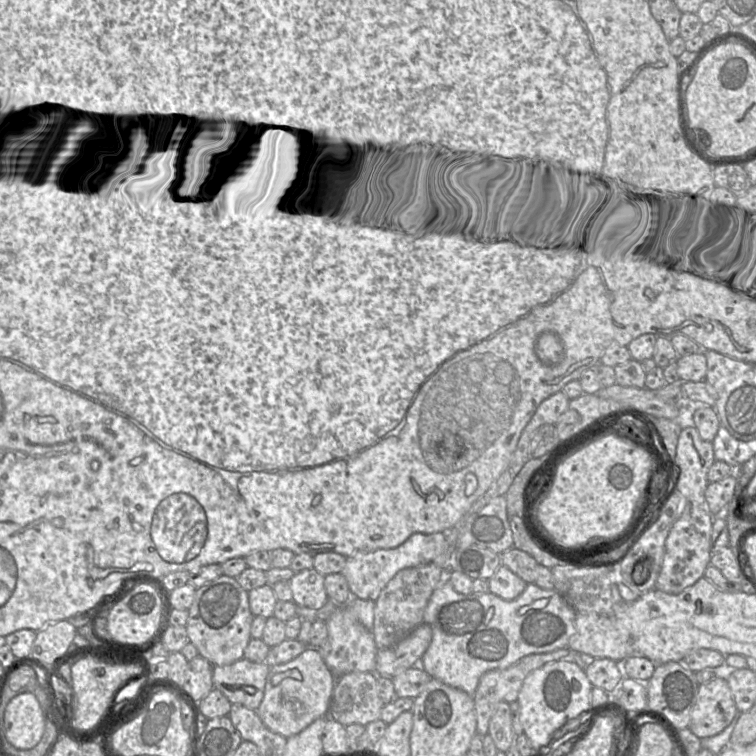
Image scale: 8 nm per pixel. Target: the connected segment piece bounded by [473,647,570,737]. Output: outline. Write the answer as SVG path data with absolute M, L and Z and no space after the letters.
M562 648L554 650L552 652L541 653L541 654L531 654L520 659L514 665L505 669L494 669L484 673L479 682L477 689L473 695L474 708L476 713L476 734L484 737L488 734L489 722L494 712L495 706L499 702L512 703L517 701L519 691L525 678L532 671L542 667L543 665L565 659L569 654L569 648Z

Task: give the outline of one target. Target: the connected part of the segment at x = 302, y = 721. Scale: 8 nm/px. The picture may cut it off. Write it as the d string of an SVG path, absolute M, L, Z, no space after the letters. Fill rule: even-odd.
M307 647L291 661L269 668L264 687L264 696L256 709L256 713L269 730L288 738L302 731L316 719L328 715L335 683L336 677L327 667L320 649Z

